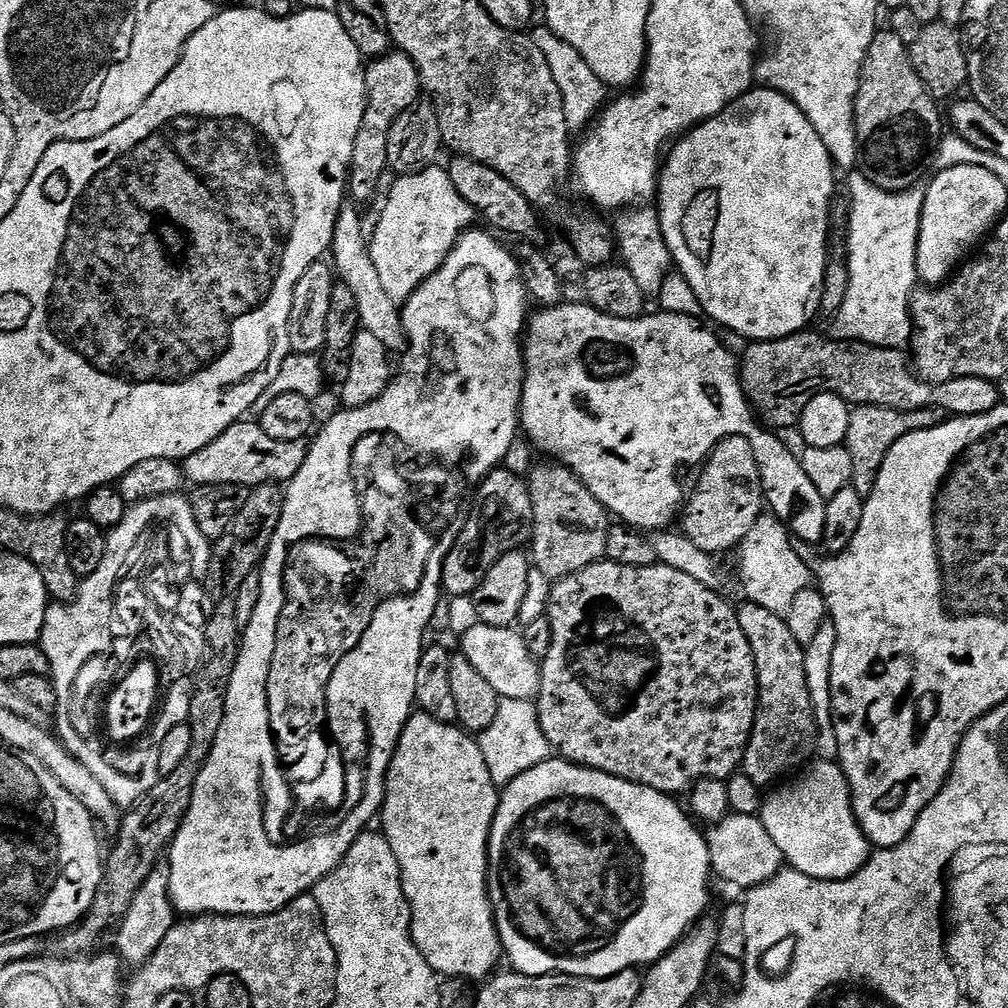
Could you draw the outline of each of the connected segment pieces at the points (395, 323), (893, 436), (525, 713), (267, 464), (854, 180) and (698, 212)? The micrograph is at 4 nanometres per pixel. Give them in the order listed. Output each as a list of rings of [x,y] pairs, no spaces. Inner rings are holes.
[[[346,202],[340,207],[338,222],[334,228],[334,238],[330,249],[330,260],[334,265],[337,277],[347,285],[358,301],[360,327],[365,332],[374,334],[382,346],[390,350],[403,349],[406,344],[404,334],[404,317],[401,305],[382,286],[378,275],[378,266],[374,266],[374,258],[370,251],[370,240],[364,236],[364,224],[360,221],[361,209],[355,203]]]
[[[862,404],[852,408],[850,414],[850,430],[846,430],[843,447],[850,454],[850,462],[854,462],[851,487],[858,490],[858,494],[867,497],[874,490],[878,474],[882,470],[882,462],[886,462],[886,454],[906,434],[914,434],[918,430],[933,428],[944,424],[950,419],[948,412],[941,408],[923,408],[922,410],[894,410],[886,406]]]
[[[522,698],[501,699],[494,722],[479,733],[478,743],[482,758],[486,758],[486,770],[490,770],[490,778],[498,786],[514,782],[518,774],[526,774],[526,770],[534,770],[534,766],[554,756],[550,742],[546,742],[546,734],[542,734],[535,703]]]
[[[237,422],[231,424],[226,431],[218,434],[214,442],[202,446],[194,454],[182,461],[184,479],[189,485],[201,484],[243,484],[255,486],[273,482],[287,482],[302,470],[302,462],[306,462],[309,441],[279,441],[270,438],[259,423]]]
[[[863,171],[847,173],[847,199],[852,201],[852,213],[846,221],[848,241],[848,269],[850,290],[846,290],[846,302],[831,321],[831,335],[838,340],[856,340],[859,344],[873,344],[879,348],[903,349],[912,338],[912,314],[910,301],[918,288],[916,274],[916,247],[920,233],[920,215],[924,205],[923,187],[907,188],[904,192],[887,192],[878,187]]]
[[[763,86],[753,87],[746,94],[742,94],[733,104],[727,104],[719,116],[697,124],[691,132],[685,132],[671,145],[670,151],[662,160],[654,204],[660,214],[662,234],[672,255],[675,271],[681,272],[686,282],[690,282],[698,302],[702,302],[705,317],[709,321],[712,319],[713,325],[724,324],[720,326],[727,331],[742,334],[748,342],[786,338],[795,332],[805,331],[811,325],[808,323],[820,312],[820,299],[824,289],[824,268],[828,265],[830,251],[828,224],[830,225],[836,175],[838,172],[832,163],[832,155],[826,150],[826,142],[822,142],[810,118],[789,96]]]

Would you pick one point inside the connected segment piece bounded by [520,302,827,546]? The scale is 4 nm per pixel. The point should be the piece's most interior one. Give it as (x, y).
(624, 404)

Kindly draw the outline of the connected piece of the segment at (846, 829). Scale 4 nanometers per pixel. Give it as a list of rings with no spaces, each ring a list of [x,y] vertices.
[[[817,759],[784,783],[765,795],[759,817],[785,861],[797,872],[819,880],[853,876],[868,861],[870,845],[856,820],[852,791],[839,763]]]

